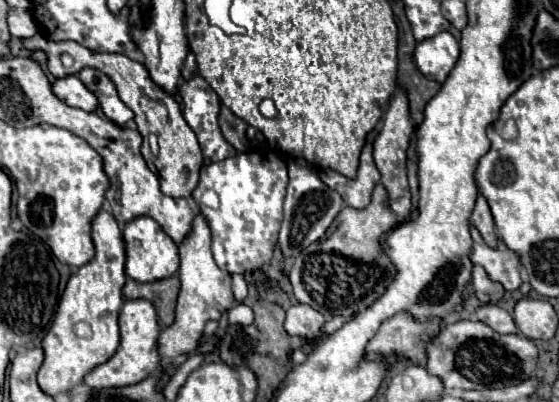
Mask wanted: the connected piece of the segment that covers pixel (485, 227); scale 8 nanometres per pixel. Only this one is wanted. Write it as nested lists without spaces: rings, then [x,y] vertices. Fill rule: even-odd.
[[[478,194],[478,198],[476,198],[474,210],[472,210],[472,224],[480,230],[484,242],[488,246],[496,248],[498,236],[494,232],[494,220],[492,220],[492,214],[490,214],[490,206],[488,206],[488,202],[486,202],[486,198],[482,194]]]

